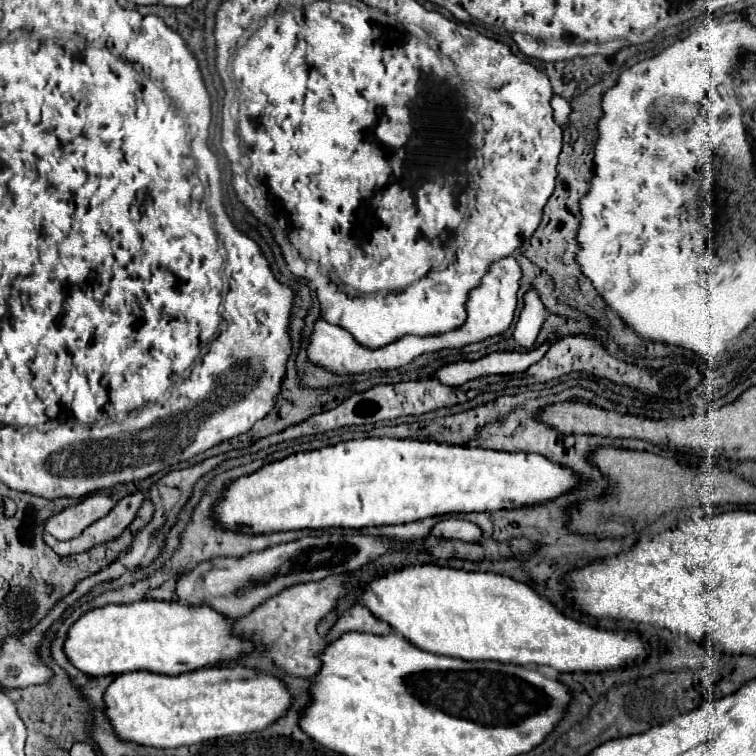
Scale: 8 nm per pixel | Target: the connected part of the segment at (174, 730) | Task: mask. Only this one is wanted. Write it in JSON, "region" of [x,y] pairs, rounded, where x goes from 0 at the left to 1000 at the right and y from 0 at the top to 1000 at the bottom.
{"region":[[[262,884],[235,894],[217,894],[201,889],[169,889],[148,899],[138,915],[138,947],[159,979],[169,979],[185,987],[201,989],[235,989],[265,984],[270,979],[315,974],[328,968],[349,966],[354,958],[368,952],[384,931],[378,905],[362,894],[331,886],[331,884]]]}

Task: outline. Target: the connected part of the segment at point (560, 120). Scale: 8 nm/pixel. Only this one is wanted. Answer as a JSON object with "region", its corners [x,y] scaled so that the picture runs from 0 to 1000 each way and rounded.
{"region":[[[733,124],[733,130],[730,130],[730,143],[733,143],[733,156],[735,156],[735,164],[741,164],[743,169],[749,169],[749,167],[754,164],[754,151],[757,151],[754,135]]]}

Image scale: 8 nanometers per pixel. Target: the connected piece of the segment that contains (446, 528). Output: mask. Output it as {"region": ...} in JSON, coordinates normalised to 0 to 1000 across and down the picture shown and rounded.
{"region":[[[590,685],[582,688],[571,701],[569,709],[585,712],[585,714],[614,714],[614,717],[632,717],[638,709],[638,701],[619,690],[619,688],[606,688],[606,685]]]}

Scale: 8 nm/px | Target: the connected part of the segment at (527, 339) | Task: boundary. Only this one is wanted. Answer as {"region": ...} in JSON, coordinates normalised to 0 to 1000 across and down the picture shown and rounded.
{"region":[[[701,381],[693,392],[693,407],[690,407],[688,421],[683,426],[683,434],[680,434],[683,455],[701,463],[720,423],[722,423],[722,405],[714,394],[714,386],[709,381]]]}

